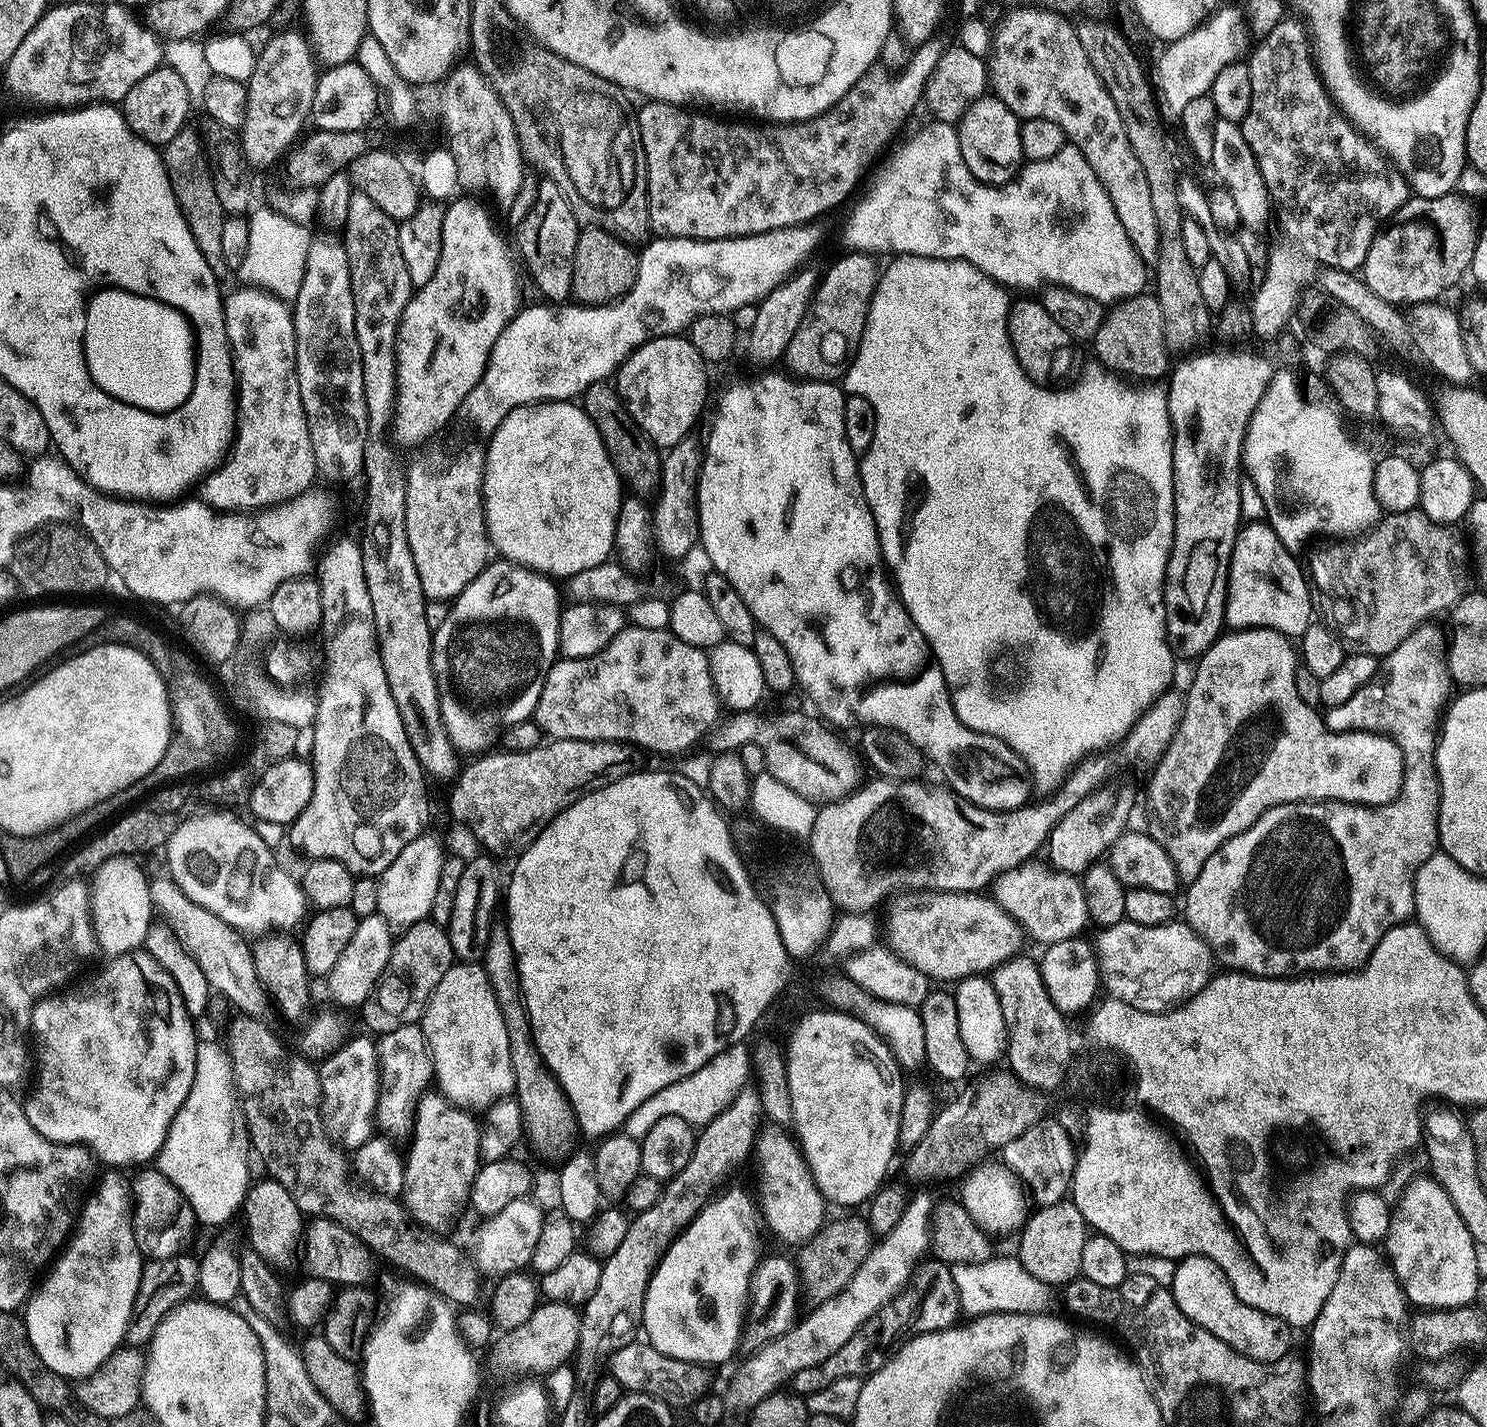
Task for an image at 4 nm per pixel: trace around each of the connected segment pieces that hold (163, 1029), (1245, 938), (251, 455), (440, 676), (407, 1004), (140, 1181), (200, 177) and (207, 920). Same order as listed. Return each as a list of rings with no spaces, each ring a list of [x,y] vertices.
[[[137,950],[135,952],[128,952],[125,956],[114,956],[107,961],[108,965],[101,970],[96,976],[96,985],[89,990],[85,996],[79,996],[76,992],[68,992],[72,990],[64,990],[59,994],[53,994],[48,996],[44,1000],[40,1000],[36,1004],[36,1010],[32,1015],[32,1027],[30,1029],[31,1035],[34,1037],[34,1060],[40,1063],[40,1073],[36,1076],[36,1089],[32,1092],[32,1097],[27,1101],[23,1101],[22,1107],[26,1118],[30,1122],[30,1126],[34,1126],[34,1130],[38,1130],[38,1134],[42,1134],[42,1138],[46,1138],[50,1142],[55,1144],[81,1144],[86,1146],[88,1152],[92,1154],[97,1161],[100,1160],[104,1164],[140,1164],[136,1166],[144,1166],[149,1162],[155,1161],[159,1157],[162,1146],[166,1142],[166,1134],[170,1130],[170,1126],[174,1122],[174,1118],[178,1114],[178,1110],[182,1106],[182,1102],[186,1102],[186,1094],[190,1094],[190,1086],[194,1086],[194,1070],[196,1069],[196,1045],[198,1043],[198,1035],[192,1029],[192,1024],[194,1024],[193,1017],[189,1016],[188,1012],[184,1009],[183,1002],[180,1001],[180,995],[176,992],[176,987],[172,985],[172,980],[169,979],[163,971],[161,971],[158,966],[156,959],[150,955],[146,950]]]
[[[1413,634],[1397,646],[1389,656],[1379,661],[1376,677],[1354,698],[1342,702],[1342,706],[1327,709],[1326,723],[1332,732],[1374,732],[1389,736],[1402,750],[1404,755],[1404,785],[1395,800],[1388,804],[1365,806],[1362,804],[1341,804],[1339,802],[1309,802],[1307,804],[1283,804],[1266,810],[1242,834],[1231,836],[1222,847],[1214,850],[1210,858],[1206,858],[1206,866],[1187,885],[1188,897],[1184,900],[1183,919],[1209,945],[1221,965],[1225,969],[1238,972],[1249,972],[1251,976],[1290,976],[1293,974],[1315,974],[1329,970],[1352,970],[1367,960],[1368,955],[1378,946],[1382,934],[1396,924],[1403,924],[1415,913],[1414,882],[1416,872],[1436,851],[1440,843],[1440,835],[1436,826],[1436,809],[1440,805],[1440,780],[1436,777],[1436,741],[1438,739],[1438,715],[1445,705],[1450,689],[1450,677],[1443,661],[1440,662],[1431,652],[1432,644],[1421,634]]]
[[[262,288],[237,289],[223,297],[224,325],[238,389],[234,439],[222,463],[203,477],[198,496],[221,513],[252,514],[303,495],[318,480],[318,473],[296,373],[291,307]]]
[[[503,558],[493,559],[488,567],[480,571],[478,578],[474,578],[474,582],[470,582],[470,586],[466,586],[466,590],[462,590],[462,594],[451,601],[444,623],[436,631],[433,631],[432,665],[436,675],[436,689],[440,695],[442,722],[448,731],[448,737],[452,739],[453,747],[461,753],[474,750],[478,746],[484,746],[495,736],[497,739],[498,733],[503,729],[514,726],[523,720],[533,719],[538,706],[538,698],[542,694],[542,686],[546,682],[546,674],[556,663],[560,650],[558,626],[560,625],[562,603],[560,604],[559,590],[552,584],[555,583],[549,577],[544,576],[541,572],[535,572],[533,568],[523,568],[520,564],[513,564],[512,561]]]
[[[429,918],[403,929],[395,937],[390,962],[386,962],[382,978],[364,1003],[359,1005],[358,1012],[364,1015],[364,1024],[369,1028],[365,1029],[372,1034],[383,1034],[398,1030],[398,1026],[419,1024],[424,1019],[430,994],[434,994],[434,986],[442,982],[446,970],[450,970],[453,963],[447,928],[438,926]]]
[[[148,1166],[137,1172],[140,1173],[137,1174],[136,1181],[130,1184],[130,1217],[134,1242],[141,1257],[161,1260],[181,1255],[180,1246],[185,1242],[192,1226],[196,1226],[198,1222],[192,1207],[186,1203],[183,1194],[155,1167]]]
[[[185,126],[182,130],[178,130],[178,134],[174,134],[174,138],[170,138],[170,142],[163,145],[164,165],[166,166],[166,174],[170,178],[170,186],[174,190],[174,198],[186,218],[186,226],[190,226],[190,234],[194,234],[194,242],[198,242],[198,250],[202,250],[202,258],[206,258],[206,266],[210,266],[216,280],[224,282],[227,281],[227,276],[230,276],[230,270],[226,266],[226,258],[222,258],[222,226],[226,217],[222,210],[222,202],[218,202],[216,178],[213,165],[210,163],[209,149],[208,152],[204,149],[204,140],[200,137],[199,130],[192,127]]]
[[[163,875],[152,876],[148,881],[148,889],[155,911],[164,915],[163,923],[168,932],[180,941],[181,947],[206,974],[206,982],[213,993],[221,992],[243,1015],[263,1017],[263,1012],[270,1008],[270,1001],[256,976],[249,941],[235,928],[222,922],[218,914],[206,910],[198,902],[192,902],[172,880],[171,875]]]

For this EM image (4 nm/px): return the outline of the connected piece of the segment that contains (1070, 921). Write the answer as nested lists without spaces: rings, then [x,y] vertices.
[[[1029,862],[1020,864],[1016,868],[1001,874],[994,881],[994,899],[1000,907],[1006,909],[1020,924],[1029,937],[1032,936],[1040,943],[1040,946],[1057,944],[1063,940],[1071,940],[1079,937],[1084,927],[1089,927],[1088,911],[1086,910],[1086,898],[1080,885],[1080,880],[1075,875],[1059,872],[1045,863],[1036,864]]]

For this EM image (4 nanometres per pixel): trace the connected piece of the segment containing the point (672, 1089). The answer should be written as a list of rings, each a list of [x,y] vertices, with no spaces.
[[[744,1042],[731,1044],[726,1050],[722,1050],[722,1054],[710,1058],[710,1062],[706,1062],[706,1066],[694,1070],[694,1074],[690,1074],[686,1078],[666,1086],[666,1090],[658,1090],[658,1094],[646,1098],[646,1102],[642,1102],[642,1106],[638,1106],[638,1110],[634,1110],[634,1114],[628,1116],[627,1135],[641,1141],[650,1130],[650,1126],[654,1126],[654,1122],[658,1122],[658,1118],[667,1116],[682,1118],[693,1126],[709,1124],[714,1117],[722,1114],[722,1110],[726,1110],[726,1106],[730,1106],[734,1102],[734,1098],[743,1088],[749,1087],[750,1077],[754,1072],[754,1056],[750,1048],[747,1048],[748,1046]]]

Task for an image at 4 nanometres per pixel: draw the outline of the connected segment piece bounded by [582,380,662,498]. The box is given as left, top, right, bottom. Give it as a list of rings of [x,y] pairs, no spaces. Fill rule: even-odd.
[[[599,380],[582,393],[584,413],[594,422],[602,442],[606,446],[606,454],[610,454],[610,462],[621,476],[623,483],[628,484],[635,493],[648,498],[660,487],[661,453],[655,444],[645,436],[628,412],[628,407],[617,394],[611,383]]]

